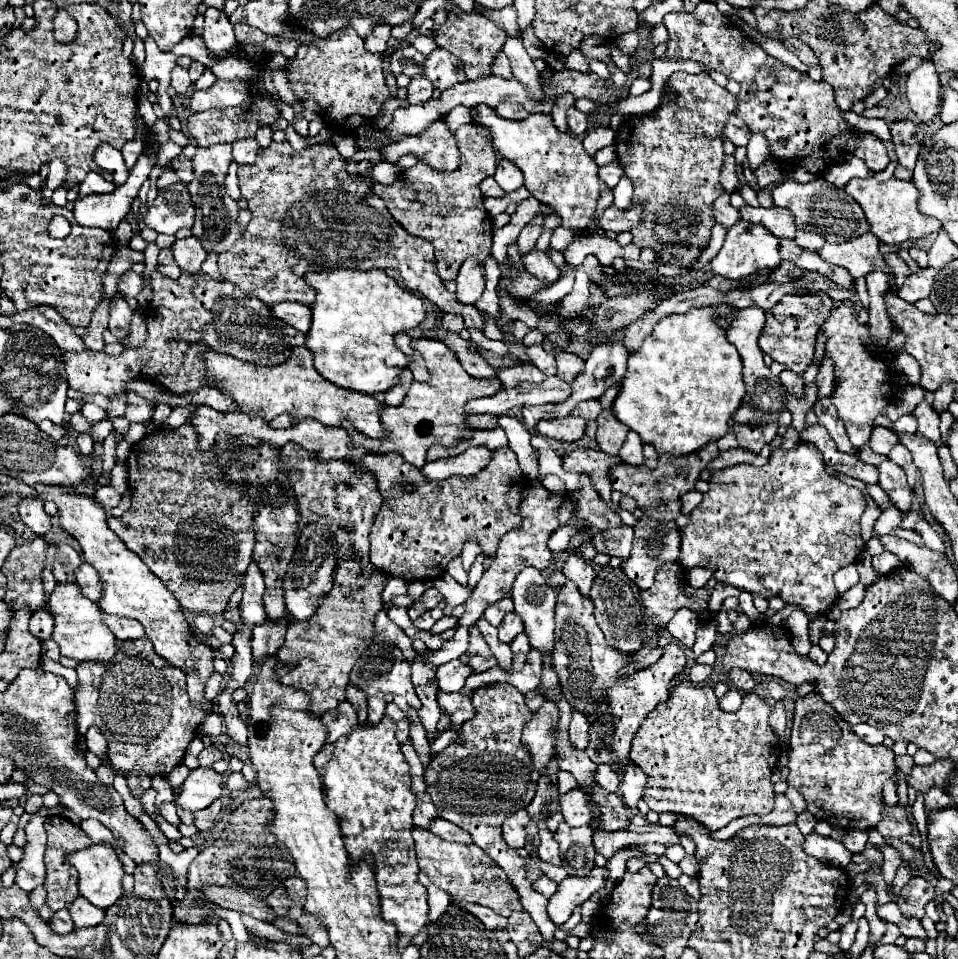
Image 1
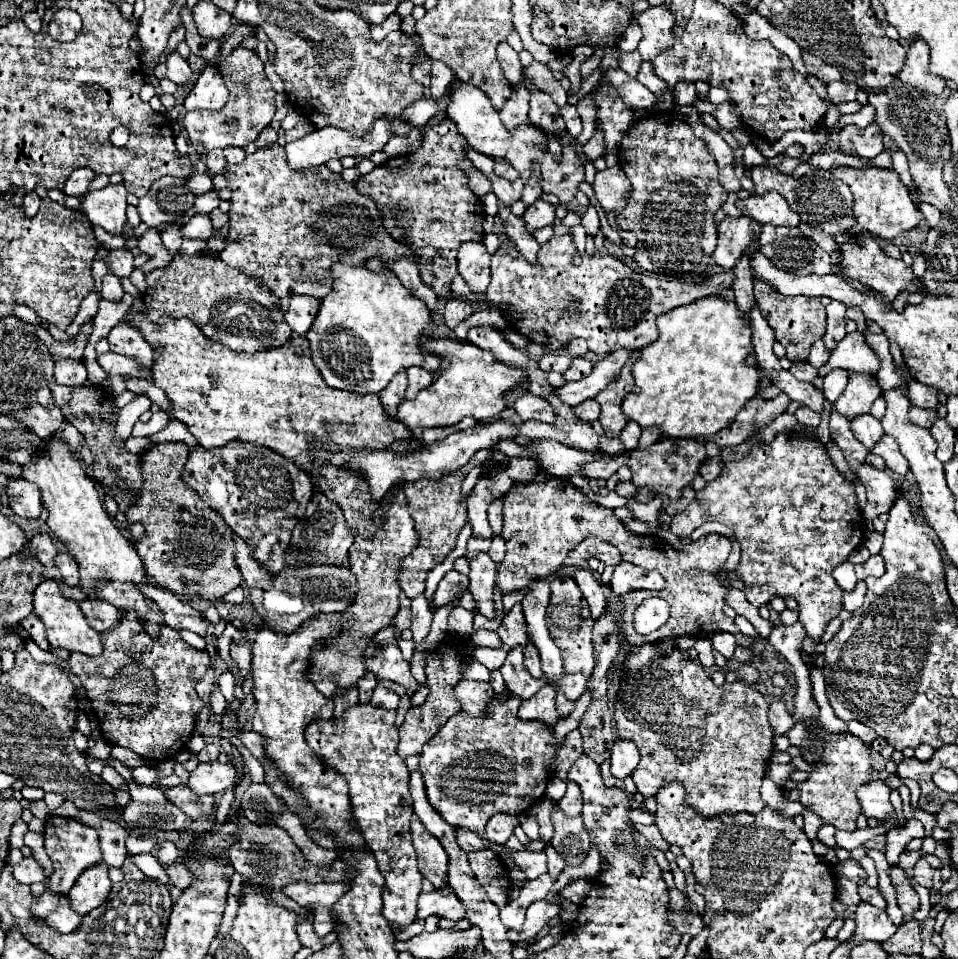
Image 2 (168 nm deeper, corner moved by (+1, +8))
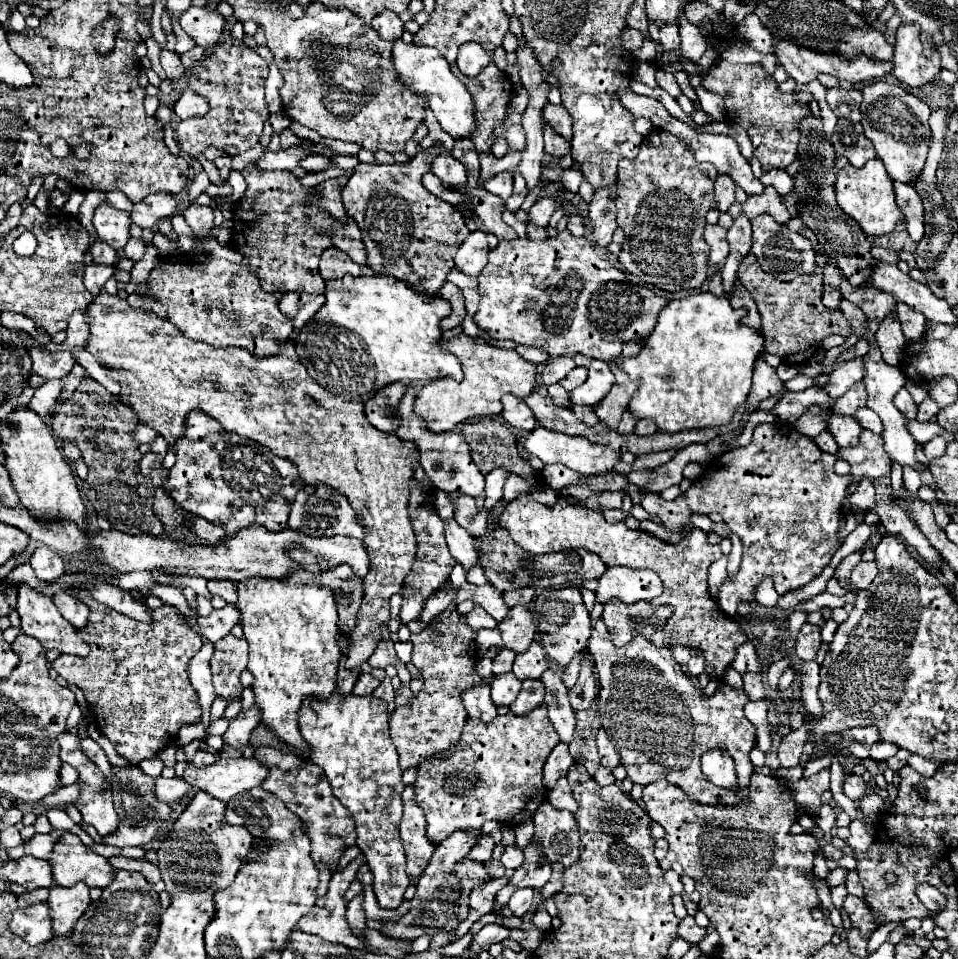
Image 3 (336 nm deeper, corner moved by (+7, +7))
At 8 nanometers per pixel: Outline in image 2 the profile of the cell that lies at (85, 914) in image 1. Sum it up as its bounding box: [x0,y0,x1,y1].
[45,896,81,934]

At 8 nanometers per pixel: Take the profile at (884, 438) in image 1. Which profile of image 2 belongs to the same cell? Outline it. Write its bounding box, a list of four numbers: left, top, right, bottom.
[851,414,883,448]

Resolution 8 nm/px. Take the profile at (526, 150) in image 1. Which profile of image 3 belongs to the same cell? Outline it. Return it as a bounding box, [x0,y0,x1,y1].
[393,41,477,139]

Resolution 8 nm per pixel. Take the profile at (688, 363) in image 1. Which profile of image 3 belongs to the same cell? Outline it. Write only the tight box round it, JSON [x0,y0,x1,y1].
[623,293,765,433]

